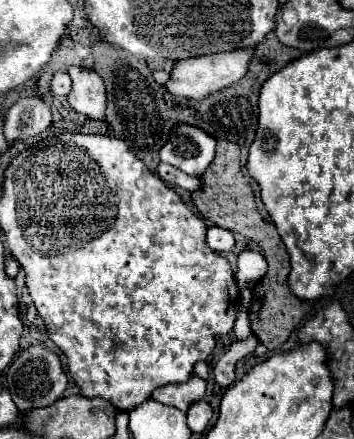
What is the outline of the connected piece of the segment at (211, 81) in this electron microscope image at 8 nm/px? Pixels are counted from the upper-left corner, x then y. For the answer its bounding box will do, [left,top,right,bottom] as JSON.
[164,48,254,100]

